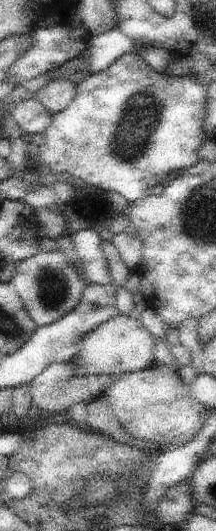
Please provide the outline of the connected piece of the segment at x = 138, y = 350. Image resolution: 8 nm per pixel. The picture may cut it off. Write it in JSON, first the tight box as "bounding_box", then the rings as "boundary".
{"bounding_box":[76,315,155,374],"boundary":[[[118,315],[96,326],[80,338],[77,345],[76,374],[126,374],[155,365],[154,335],[142,325],[140,319]]]}

